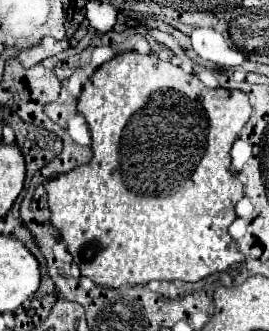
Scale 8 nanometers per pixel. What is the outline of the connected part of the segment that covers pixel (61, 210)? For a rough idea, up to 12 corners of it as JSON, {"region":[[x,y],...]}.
{"region":[[155,53],[83,85],[91,163],[45,183],[101,287],[243,263],[243,91]]}

